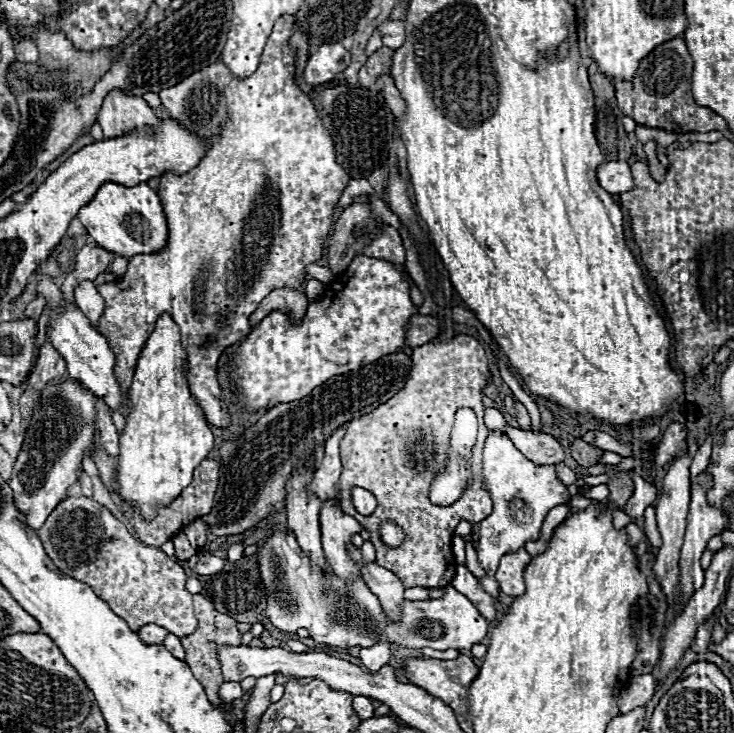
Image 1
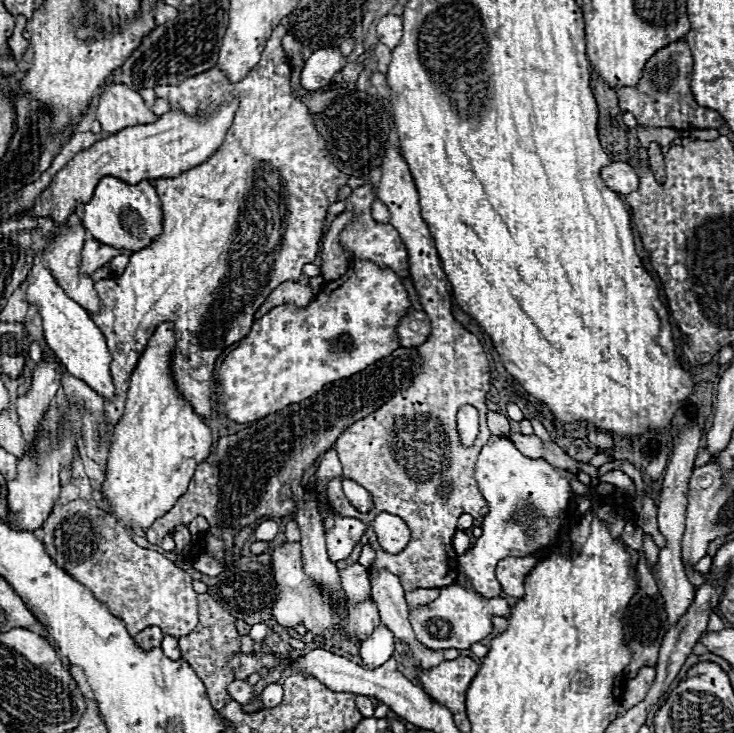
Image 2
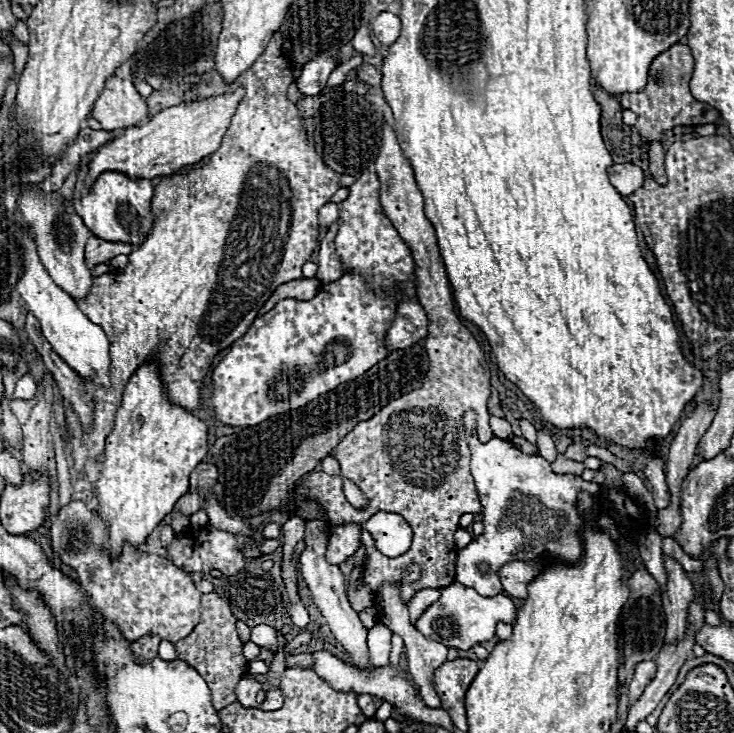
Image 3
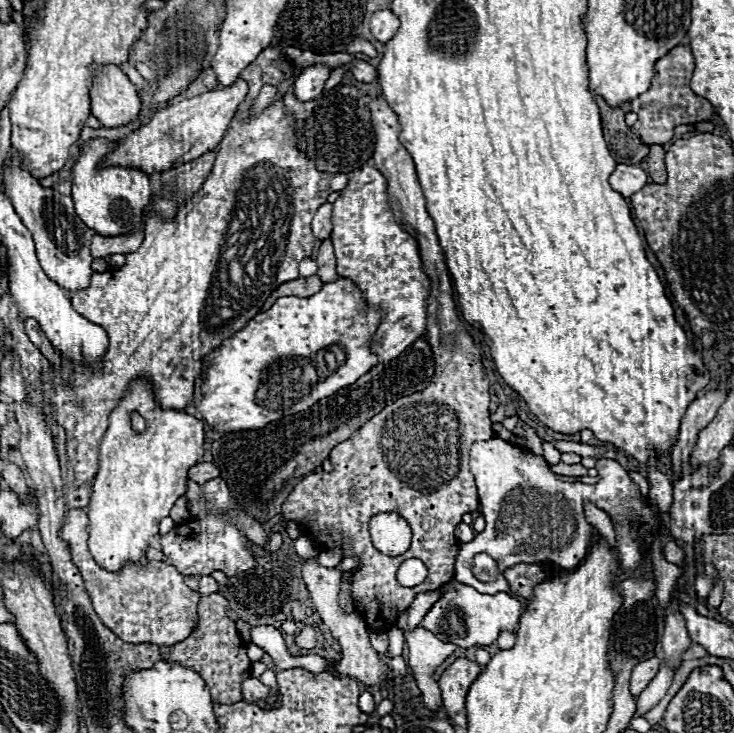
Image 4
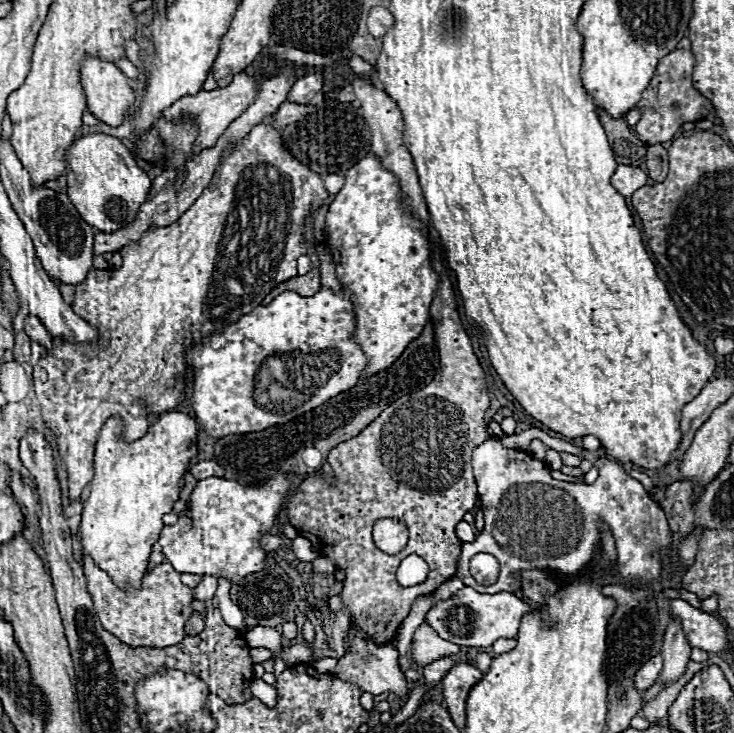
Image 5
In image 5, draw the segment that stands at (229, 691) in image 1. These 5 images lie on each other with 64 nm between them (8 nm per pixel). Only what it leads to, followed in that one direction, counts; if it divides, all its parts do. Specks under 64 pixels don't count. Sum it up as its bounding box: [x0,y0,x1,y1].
[250,680,276,706]

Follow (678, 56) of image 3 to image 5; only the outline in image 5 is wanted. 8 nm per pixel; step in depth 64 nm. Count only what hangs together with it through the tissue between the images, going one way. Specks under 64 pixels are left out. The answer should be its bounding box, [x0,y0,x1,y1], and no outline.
[634,48,712,144]

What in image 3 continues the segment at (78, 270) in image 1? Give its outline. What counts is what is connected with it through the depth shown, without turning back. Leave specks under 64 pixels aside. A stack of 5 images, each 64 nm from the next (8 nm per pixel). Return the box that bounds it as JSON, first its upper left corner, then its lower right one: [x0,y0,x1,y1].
[86,236,136,268]

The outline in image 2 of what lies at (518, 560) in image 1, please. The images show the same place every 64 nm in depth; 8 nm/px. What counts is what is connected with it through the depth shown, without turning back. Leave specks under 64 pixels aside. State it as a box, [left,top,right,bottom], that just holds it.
[496,556,536,598]

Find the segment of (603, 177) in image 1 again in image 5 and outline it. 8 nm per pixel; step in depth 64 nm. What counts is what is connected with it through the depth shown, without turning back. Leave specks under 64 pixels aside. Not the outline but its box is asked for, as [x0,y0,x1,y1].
[612,164,648,198]

